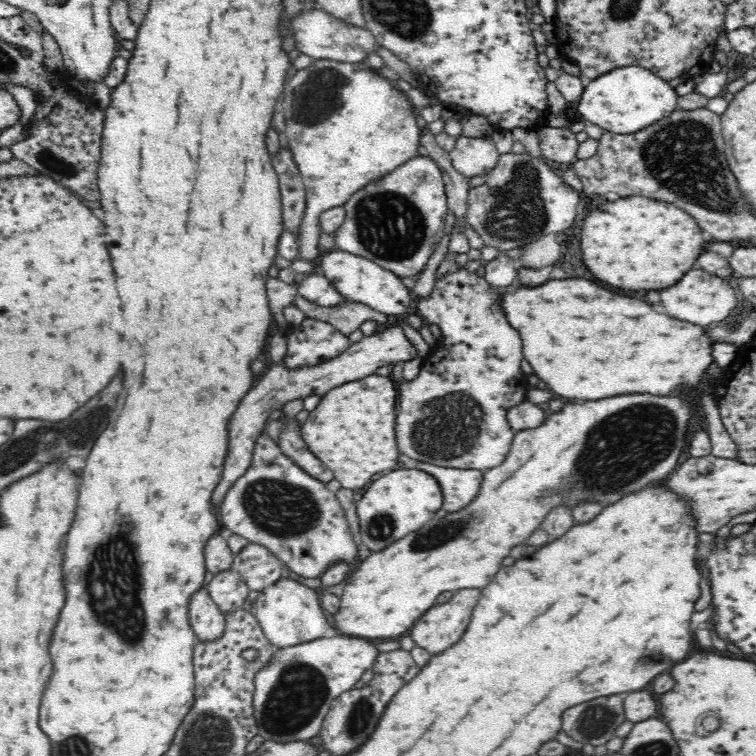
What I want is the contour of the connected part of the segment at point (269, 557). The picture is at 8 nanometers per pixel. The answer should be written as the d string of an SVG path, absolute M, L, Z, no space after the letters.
M248 543L235 555L232 568L242 575L250 590L261 591L285 577L282 563L268 548Z

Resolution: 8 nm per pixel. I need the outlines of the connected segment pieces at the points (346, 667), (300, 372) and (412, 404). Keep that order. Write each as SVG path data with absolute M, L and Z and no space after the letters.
M330 634L322 638L297 644L291 647L276 649L272 658L254 677L253 715L260 736L266 741L290 742L290 740L306 740L320 732L322 722L332 706L334 698L342 692L353 688L365 670L372 668L379 650L366 639Z
M398 326L389 327L381 333L364 336L360 341L352 343L344 352L327 361L315 364L314 366L303 366L289 369L284 365L274 364L260 378L258 384L253 386L244 398L242 404L238 406L238 412L234 412L230 420L230 450L228 458L224 464L224 474L222 474L222 484L218 484L214 492L214 506L218 506L226 492L233 488L232 484L250 468L252 456L254 456L254 446L258 436L264 431L266 422L270 418L272 410L283 410L291 400L302 400L306 396L322 396L332 388L340 386L353 380L358 380L365 376L370 376L376 372L377 368L396 362L406 362L418 356L418 350L410 343Z
M462 267L448 276L442 276L441 280L436 282L434 290L430 292L430 296L421 297L417 304L417 314L419 314L426 323L436 324L441 330L441 337L435 343L427 356L423 357L422 367L419 374L410 381L402 380L400 388L398 388L398 418L396 418L396 442L398 442L398 450L414 460L434 464L436 466L444 466L446 468L475 468L480 471L488 471L490 468L500 466L506 455L508 454L513 441L515 431L507 421L507 412L509 408L520 404L526 398L528 392L528 378L522 372L522 342L518 332L514 332L514 328L508 324L501 306L499 306L499 292L496 287L492 287L485 277L478 277L476 273L469 272Z

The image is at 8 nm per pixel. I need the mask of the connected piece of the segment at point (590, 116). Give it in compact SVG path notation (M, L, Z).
M640 66L614 68L611 72L592 79L585 86L573 108L579 119L593 122L614 134L634 134L646 126L670 116L676 110L679 94L672 83L664 81L650 70Z

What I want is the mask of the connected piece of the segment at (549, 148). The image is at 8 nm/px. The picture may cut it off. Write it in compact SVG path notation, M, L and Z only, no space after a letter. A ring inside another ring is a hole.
M542 126L537 132L542 155L552 164L566 165L573 163L577 158L579 148L576 135L567 127L556 128Z

